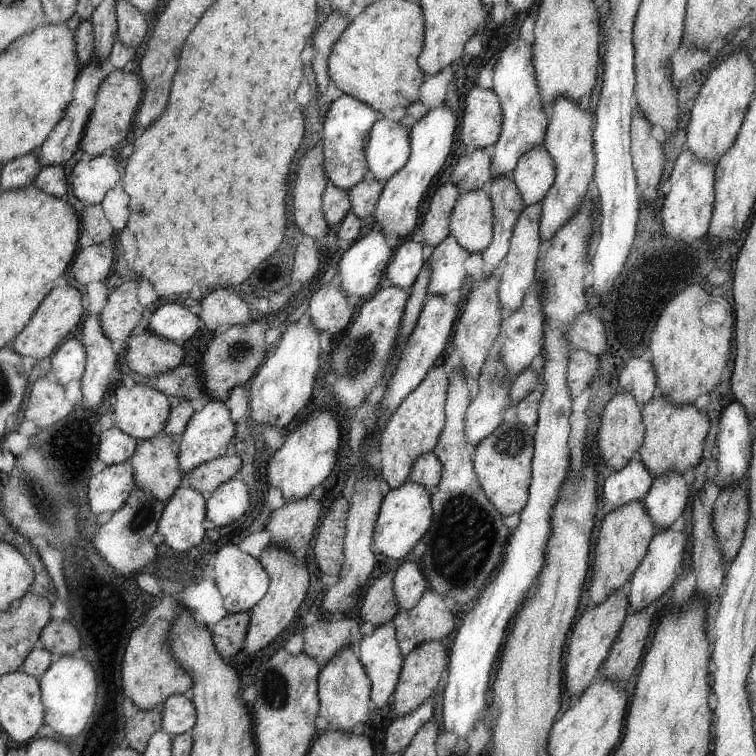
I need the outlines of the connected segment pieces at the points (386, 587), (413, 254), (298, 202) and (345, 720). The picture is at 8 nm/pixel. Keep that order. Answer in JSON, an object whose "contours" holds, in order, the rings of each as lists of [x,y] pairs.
{"contours":[[[[382,573],[369,585],[356,617],[360,622],[372,622],[376,627],[390,624],[400,610],[398,597],[395,595],[394,576]]],[[[412,238],[398,242],[396,254],[388,264],[387,276],[393,286],[410,288],[424,266],[424,244],[412,241]]],[[[317,146],[308,150],[297,164],[292,195],[296,226],[315,241],[330,235],[329,222],[323,212],[323,195],[330,186],[330,178],[323,167],[323,149]]],[[[344,647],[333,659],[322,665],[318,680],[321,713],[332,729],[356,733],[356,724],[364,726],[362,722],[368,720],[370,710],[373,710],[370,706],[371,680],[368,677],[363,661],[356,658],[350,647]]]]}

